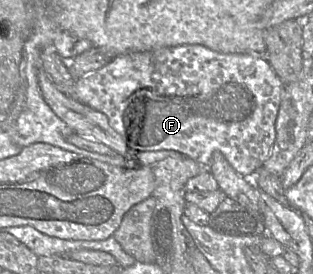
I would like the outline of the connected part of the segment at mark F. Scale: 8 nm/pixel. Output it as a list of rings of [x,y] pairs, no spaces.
[[[179,45],[144,52],[132,52],[113,58],[107,65],[74,81],[73,98],[103,113],[110,126],[137,151],[173,150],[198,162],[204,169],[212,161],[213,153],[220,151],[230,165],[241,175],[252,178],[269,158],[276,141],[275,123],[285,85],[277,76],[265,56],[252,53],[224,54],[203,45]]]

